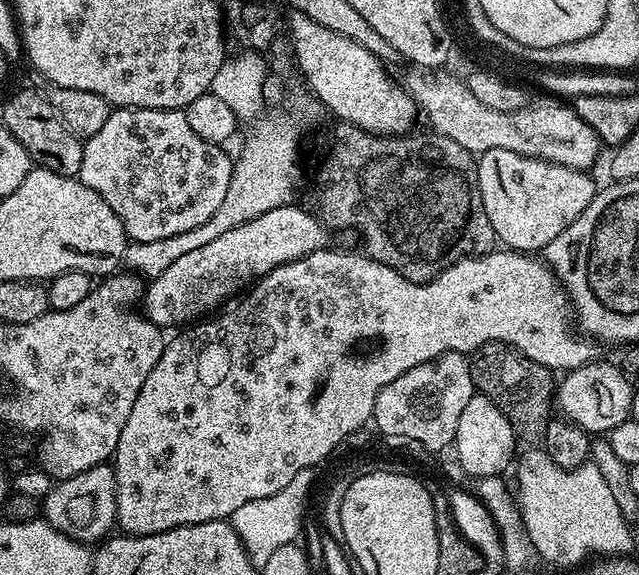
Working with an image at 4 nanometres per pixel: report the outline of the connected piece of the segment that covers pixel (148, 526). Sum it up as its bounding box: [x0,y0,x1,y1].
[111,250,594,536]

